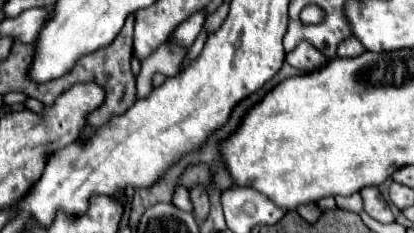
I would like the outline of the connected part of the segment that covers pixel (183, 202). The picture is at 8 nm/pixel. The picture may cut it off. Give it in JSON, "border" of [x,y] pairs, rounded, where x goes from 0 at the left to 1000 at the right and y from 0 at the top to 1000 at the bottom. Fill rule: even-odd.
{"border":[[[423,798],[423,824],[418,824],[413,867],[418,867],[428,893],[447,901],[447,910],[461,910],[461,893],[466,893],[461,867],[457,867],[457,815],[442,807],[442,798]]]}

